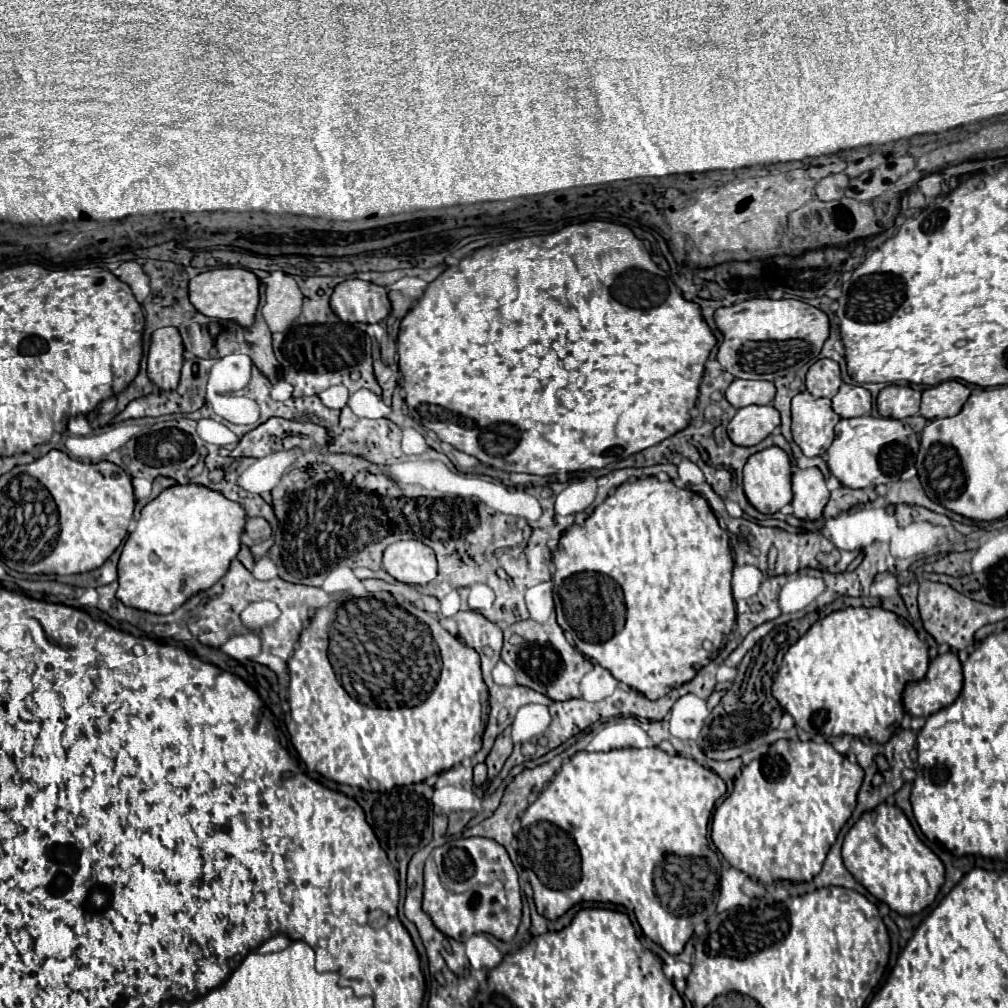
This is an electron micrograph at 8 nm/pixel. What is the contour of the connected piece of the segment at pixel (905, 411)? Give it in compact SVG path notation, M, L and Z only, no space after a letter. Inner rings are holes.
M886 386L878 398L878 412L886 418L908 418L908 416L916 416L918 414L918 408L920 408L920 392L910 388L910 386L904 386L904 388L898 388L898 386Z

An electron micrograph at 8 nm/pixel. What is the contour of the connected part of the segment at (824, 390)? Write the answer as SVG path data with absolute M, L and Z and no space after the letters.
M818 360L806 372L806 388L816 398L832 398L840 384L840 366L834 360Z

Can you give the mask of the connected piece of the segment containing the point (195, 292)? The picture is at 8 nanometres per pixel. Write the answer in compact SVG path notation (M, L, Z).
M218 268L198 274L190 280L190 302L192 306L210 318L218 320L232 320L244 328L252 326L254 314L260 300L260 280L254 276L254 272L246 268Z

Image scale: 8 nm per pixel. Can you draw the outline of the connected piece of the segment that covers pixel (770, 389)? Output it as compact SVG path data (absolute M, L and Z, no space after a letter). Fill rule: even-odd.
M734 380L726 390L726 400L734 408L744 408L750 404L772 404L776 396L776 386L764 380Z

